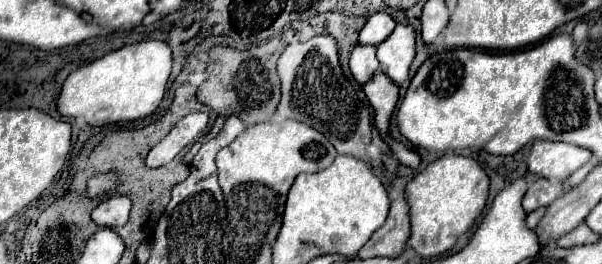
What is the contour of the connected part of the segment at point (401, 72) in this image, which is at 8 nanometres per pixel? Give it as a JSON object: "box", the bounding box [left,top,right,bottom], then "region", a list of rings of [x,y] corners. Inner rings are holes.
{"box":[377,25,415,85],"region":[[[397,25],[395,31],[377,47],[377,59],[381,63],[381,71],[401,85],[407,75],[411,61],[415,57],[415,31],[409,25]]]}

